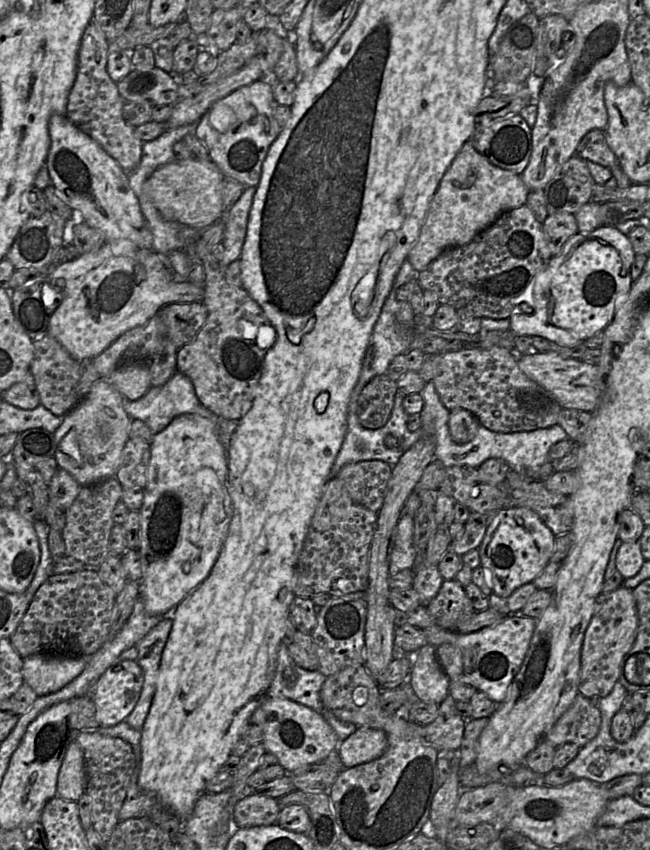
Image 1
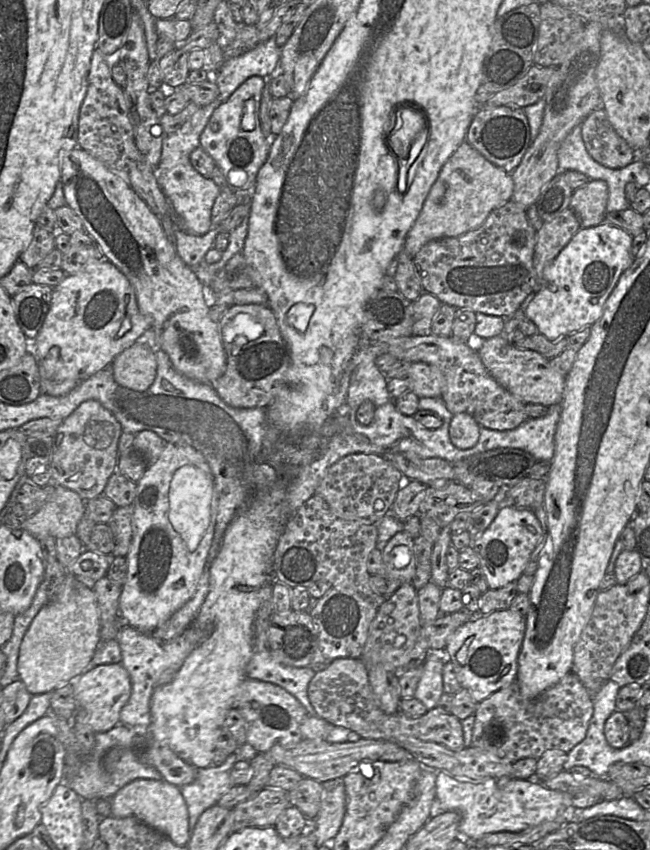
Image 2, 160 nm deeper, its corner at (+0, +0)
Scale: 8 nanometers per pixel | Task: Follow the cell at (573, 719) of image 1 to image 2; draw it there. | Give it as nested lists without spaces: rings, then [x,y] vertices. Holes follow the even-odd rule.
[[[569,672],[556,685],[531,700],[521,695],[519,685],[515,681],[479,703],[475,712],[471,747],[480,748],[512,764],[523,758],[538,760],[548,750],[562,750],[569,753],[586,737],[593,712],[593,694],[573,672]]]

